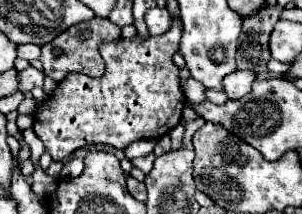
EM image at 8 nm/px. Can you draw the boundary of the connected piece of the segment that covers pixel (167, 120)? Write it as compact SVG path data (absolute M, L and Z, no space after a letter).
M172 17L172 27L158 37L134 37L134 39L116 39L118 43L102 43L100 55L106 61L106 73L98 79L86 77L86 75L68 75L64 77L56 91L34 111L34 131L38 139L44 143L46 151L52 155L54 161L68 159L76 149L104 143L114 149L126 149L132 141L140 139L160 139L162 135L170 133L180 121L182 121L182 109L186 103L186 97L180 87L178 67L172 61L172 55L176 53L178 41L182 35L182 21Z

